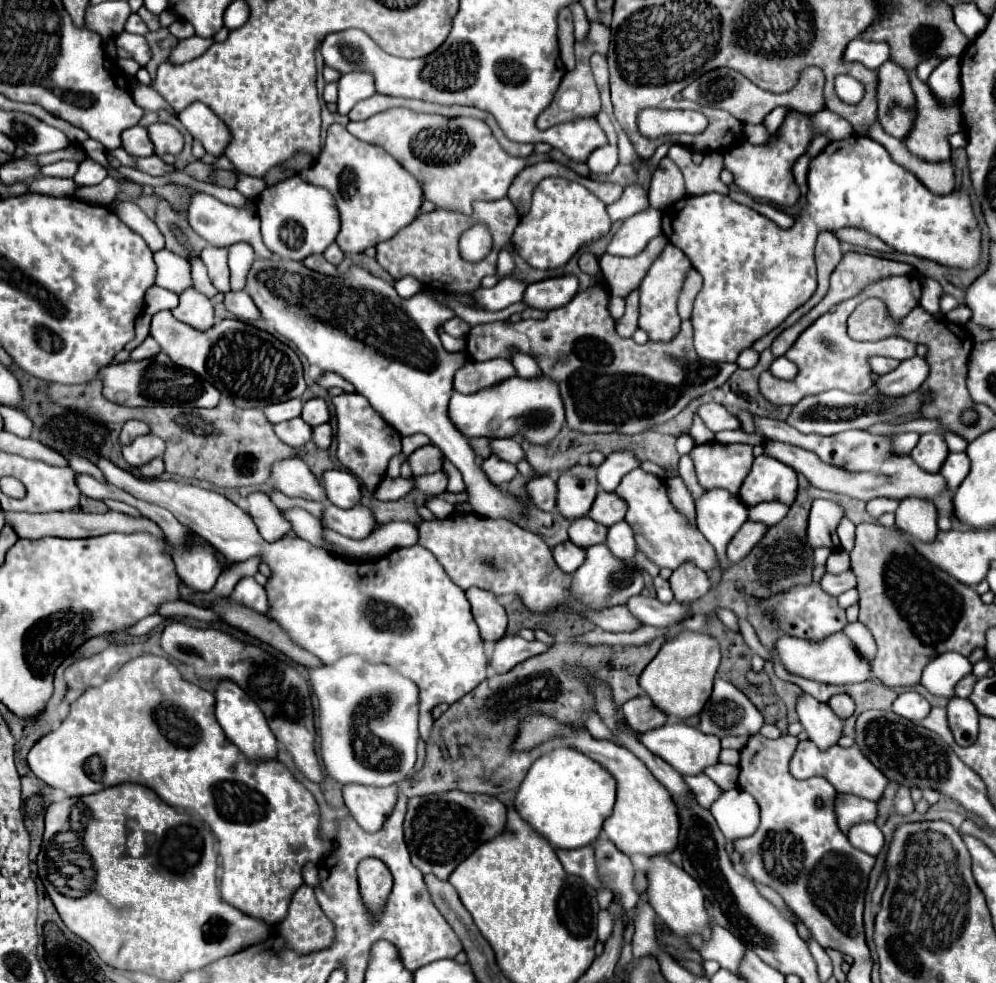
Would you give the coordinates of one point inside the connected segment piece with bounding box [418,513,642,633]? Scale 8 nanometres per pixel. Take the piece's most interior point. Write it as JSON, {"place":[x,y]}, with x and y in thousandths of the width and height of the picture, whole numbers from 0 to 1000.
{"place":[525,575]}

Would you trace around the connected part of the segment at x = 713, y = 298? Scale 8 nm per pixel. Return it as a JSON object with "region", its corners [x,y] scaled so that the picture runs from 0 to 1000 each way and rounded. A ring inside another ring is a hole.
{"region":[[[851,139],[851,141],[845,141],[845,143],[833,143],[825,156],[821,156],[819,160],[813,162],[813,172],[811,172],[811,196],[809,196],[809,209],[805,211],[805,215],[799,219],[799,225],[795,229],[795,233],[783,233],[779,227],[775,227],[773,223],[761,219],[759,215],[755,215],[753,211],[747,211],[747,209],[741,209],[737,207],[731,198],[723,198],[723,196],[709,196],[709,198],[701,198],[701,200],[687,200],[679,207],[675,207],[671,213],[665,215],[665,235],[669,239],[669,243],[675,247],[675,249],[681,249],[687,259],[693,263],[693,268],[697,270],[699,276],[703,276],[703,280],[707,282],[707,292],[705,296],[701,298],[699,306],[697,306],[697,316],[695,316],[695,331],[697,331],[697,355],[699,355],[699,361],[703,365],[709,365],[709,367],[739,367],[741,365],[741,359],[747,355],[747,353],[753,353],[759,345],[763,345],[765,341],[773,339],[777,333],[781,333],[795,316],[799,316],[803,310],[807,310],[815,298],[819,296],[819,270],[817,270],[817,249],[819,249],[819,241],[825,237],[825,235],[841,235],[841,233],[847,233],[847,231],[857,231],[857,233],[865,233],[882,243],[886,243],[890,249],[894,249],[896,253],[904,255],[904,257],[914,257],[914,259],[922,259],[922,261],[930,261],[930,263],[936,263],[944,270],[952,270],[952,272],[966,272],[966,274],[974,274],[980,270],[982,266],[982,259],[984,259],[984,231],[978,223],[978,217],[976,217],[976,211],[974,211],[974,200],[970,194],[956,194],[954,198],[938,198],[936,194],[932,194],[914,174],[910,174],[906,168],[898,166],[896,160],[892,158],[892,154],[880,145],[878,141],[873,139]],[[755,251],[755,268],[759,266],[761,261],[761,270],[757,272],[757,284],[751,280],[751,255]]]}

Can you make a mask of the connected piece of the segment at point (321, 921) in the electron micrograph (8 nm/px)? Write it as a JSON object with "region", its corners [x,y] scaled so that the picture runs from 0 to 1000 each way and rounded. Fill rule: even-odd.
{"region":[[[301,900],[293,910],[287,935],[281,939],[281,949],[287,959],[299,969],[319,967],[329,963],[335,953],[335,943],[319,923],[311,900]]]}

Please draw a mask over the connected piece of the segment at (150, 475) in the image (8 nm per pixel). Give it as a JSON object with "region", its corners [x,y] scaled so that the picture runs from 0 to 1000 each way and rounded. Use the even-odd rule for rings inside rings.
{"region":[[[155,467],[155,469],[141,475],[141,483],[145,487],[155,487],[155,485],[161,485],[163,481],[165,481],[165,469],[163,467]]]}

